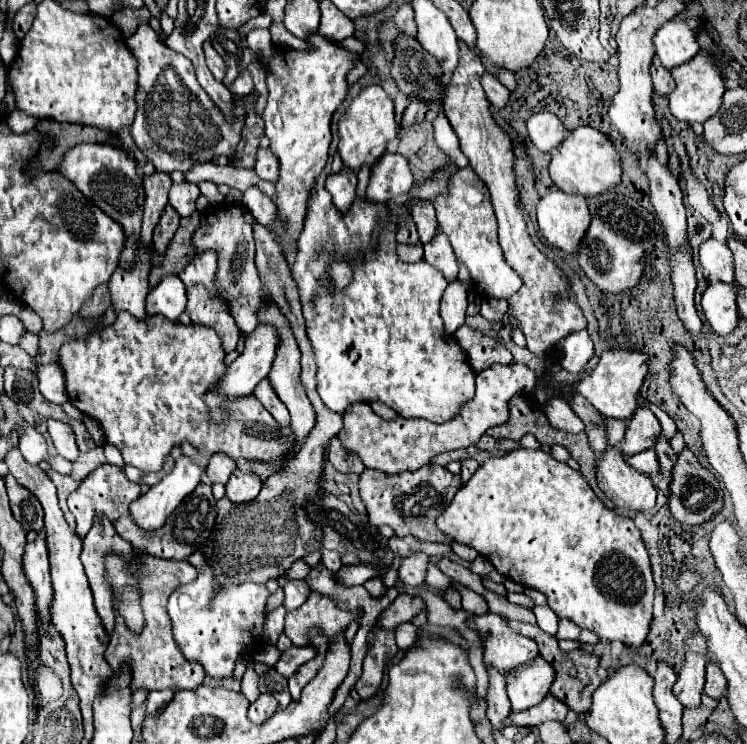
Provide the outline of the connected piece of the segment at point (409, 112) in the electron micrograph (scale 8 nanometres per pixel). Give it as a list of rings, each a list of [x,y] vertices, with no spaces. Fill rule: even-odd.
[[[414,99],[408,109],[404,111],[404,121],[406,123],[414,123],[414,121],[422,121],[424,115],[428,111],[428,105],[426,103],[420,103],[420,99]]]

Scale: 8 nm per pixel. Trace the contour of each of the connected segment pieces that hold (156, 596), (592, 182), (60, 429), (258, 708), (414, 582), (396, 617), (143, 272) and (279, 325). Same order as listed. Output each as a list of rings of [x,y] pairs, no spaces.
[[[146,557],[142,571],[138,571],[140,577],[140,603],[146,617],[146,627],[142,635],[132,635],[130,629],[124,625],[124,621],[118,617],[116,627],[110,635],[110,645],[106,649],[106,661],[114,671],[128,661],[132,665],[132,689],[166,689],[176,685],[178,689],[196,689],[204,681],[204,667],[200,663],[192,663],[190,659],[184,659],[182,651],[178,649],[174,635],[172,635],[172,621],[166,611],[166,601],[170,593],[186,583],[192,583],[196,579],[198,569],[192,567],[188,561],[174,561],[174,559],[160,559],[160,557]]]
[[[578,127],[570,131],[564,143],[552,153],[550,177],[554,185],[564,193],[576,193],[584,197],[594,197],[614,189],[622,177],[622,161],[614,143],[608,135],[594,127]]]
[[[48,419],[48,433],[54,441],[54,447],[56,451],[70,459],[70,461],[76,461],[80,451],[78,451],[78,445],[76,445],[76,439],[74,439],[74,431],[68,423],[64,421],[58,421],[58,419]]]
[[[260,695],[248,709],[248,719],[252,723],[264,723],[266,719],[270,719],[278,709],[278,703],[272,695]]]
[[[414,553],[412,557],[402,561],[402,565],[398,569],[398,577],[404,581],[404,585],[418,587],[426,579],[426,567],[428,567],[428,555]]]
[[[400,593],[396,597],[396,601],[388,609],[382,611],[380,627],[386,631],[396,629],[402,623],[410,623],[420,613],[426,613],[426,605],[424,605],[422,597],[412,597],[412,595]]]
[[[142,251],[130,271],[116,269],[108,281],[110,299],[114,311],[128,311],[136,319],[144,319],[144,299],[148,295],[148,273],[152,267],[152,255]]]
[[[270,303],[268,307],[262,307],[262,311],[260,311],[258,317],[260,317],[262,323],[272,323],[272,325],[276,325],[276,329],[278,329],[278,333],[280,333],[280,339],[282,339],[280,351],[278,351],[278,357],[276,357],[270,373],[268,373],[268,379],[270,379],[270,383],[272,383],[272,387],[276,389],[278,397],[282,399],[282,403],[284,403],[284,405],[288,407],[288,411],[290,411],[292,431],[294,431],[294,435],[296,435],[296,441],[298,441],[298,443],[304,443],[304,439],[308,437],[308,433],[312,431],[312,427],[314,427],[314,423],[316,423],[316,415],[314,415],[314,407],[312,407],[310,399],[306,397],[306,391],[304,391],[302,381],[300,381],[300,371],[302,371],[302,367],[300,367],[300,357],[302,357],[302,353],[300,353],[300,349],[298,349],[298,345],[296,345],[296,339],[294,339],[294,335],[292,335],[292,331],[290,331],[290,325],[288,325],[286,317],[280,313],[278,307],[274,307],[274,305]]]

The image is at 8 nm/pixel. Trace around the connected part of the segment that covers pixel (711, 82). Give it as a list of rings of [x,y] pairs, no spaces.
[[[700,51],[688,63],[672,69],[672,77],[676,81],[676,89],[668,95],[668,99],[670,99],[670,111],[676,119],[686,121],[686,123],[696,123],[696,121],[704,123],[720,109],[726,87],[724,87],[722,63],[716,59],[716,55]]]

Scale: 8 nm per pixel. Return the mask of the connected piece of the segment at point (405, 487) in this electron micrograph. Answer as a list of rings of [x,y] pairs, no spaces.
[[[428,463],[414,473],[396,473],[396,475],[386,475],[382,471],[364,469],[360,477],[360,495],[366,503],[368,519],[372,525],[376,527],[390,525],[398,537],[414,535],[422,541],[444,543],[446,537],[436,527],[436,517],[448,507],[448,503],[456,495],[454,483],[458,491],[460,475],[452,475],[446,467],[438,467],[434,463]]]

